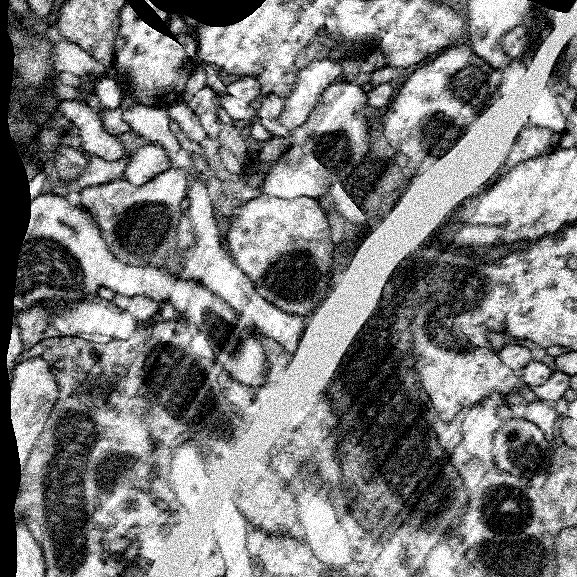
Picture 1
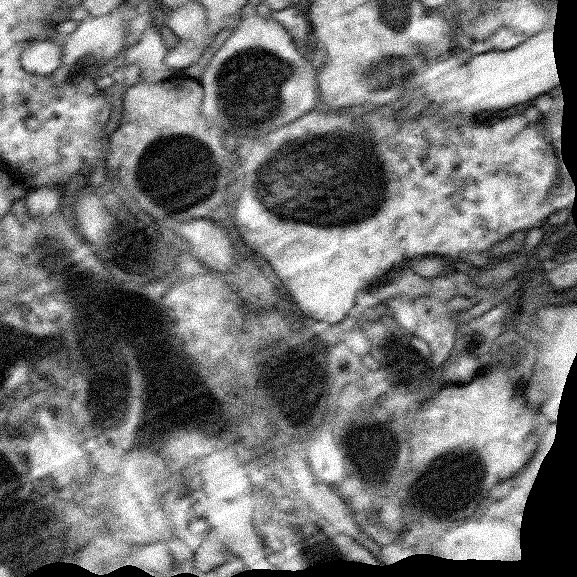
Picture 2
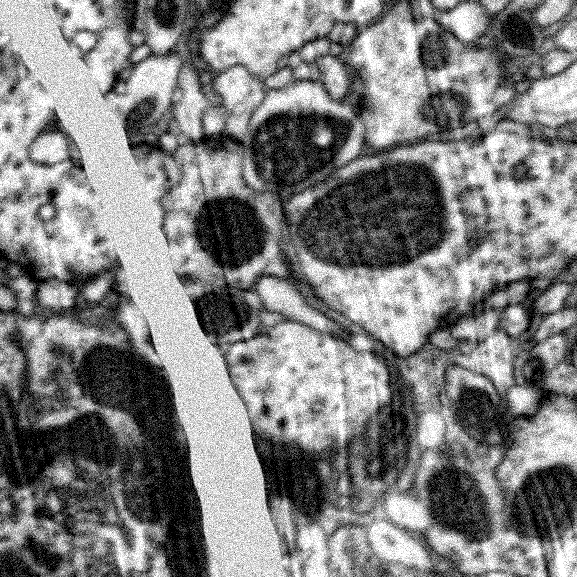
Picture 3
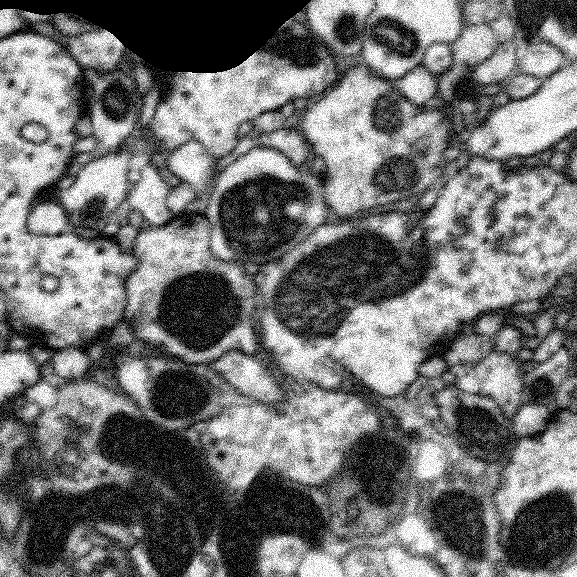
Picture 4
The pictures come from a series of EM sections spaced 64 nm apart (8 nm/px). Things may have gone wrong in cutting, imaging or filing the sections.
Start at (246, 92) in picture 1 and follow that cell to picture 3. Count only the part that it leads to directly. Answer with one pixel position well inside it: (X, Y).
(243, 93)

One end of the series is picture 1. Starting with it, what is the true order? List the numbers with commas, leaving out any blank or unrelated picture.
1, 2, 4, 3

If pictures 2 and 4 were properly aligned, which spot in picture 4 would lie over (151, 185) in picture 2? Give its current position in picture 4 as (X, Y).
(175, 325)

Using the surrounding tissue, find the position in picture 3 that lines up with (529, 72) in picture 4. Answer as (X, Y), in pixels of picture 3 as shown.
(559, 49)

